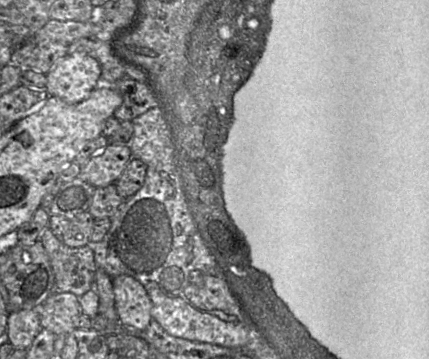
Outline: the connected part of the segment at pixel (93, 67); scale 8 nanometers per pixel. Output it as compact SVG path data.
M68 53L55 63L46 79L49 96L79 103L101 83L101 66L93 54Z

